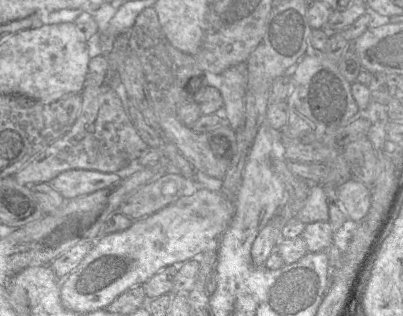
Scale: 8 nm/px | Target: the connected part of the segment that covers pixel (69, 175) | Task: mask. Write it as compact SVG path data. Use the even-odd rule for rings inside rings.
M72 169L61 172L49 184L66 200L70 200L110 187L120 179L118 173Z

